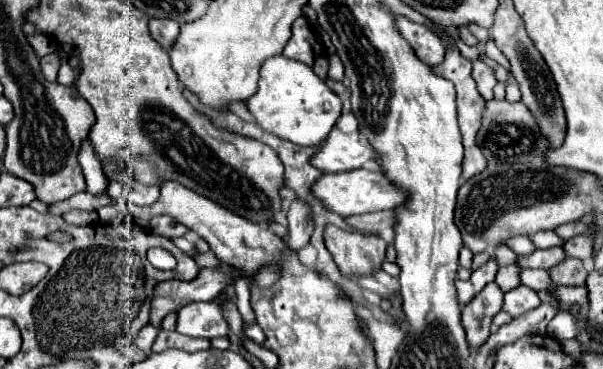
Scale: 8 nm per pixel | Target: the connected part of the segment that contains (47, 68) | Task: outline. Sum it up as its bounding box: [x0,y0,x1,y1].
[40,51,60,82]

